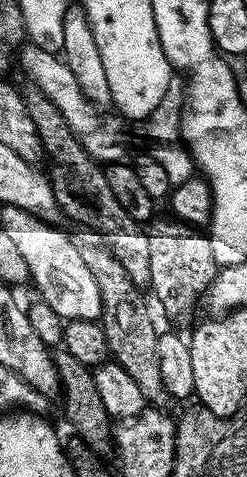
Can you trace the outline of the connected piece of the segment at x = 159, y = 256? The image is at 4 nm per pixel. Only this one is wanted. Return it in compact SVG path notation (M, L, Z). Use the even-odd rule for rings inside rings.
M173 217L155 218L148 227L149 290L154 290L160 306L170 319L182 319L194 306L199 306L220 270L212 253L209 234Z

